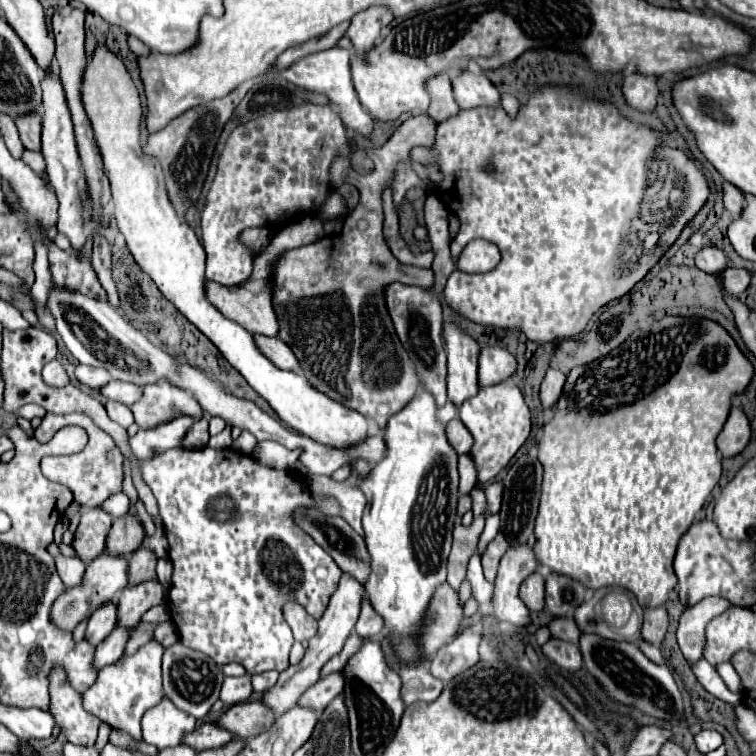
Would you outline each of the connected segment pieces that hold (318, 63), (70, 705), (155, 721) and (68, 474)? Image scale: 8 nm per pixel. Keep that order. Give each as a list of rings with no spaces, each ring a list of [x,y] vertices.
[[[331,47],[331,51],[319,51],[319,55],[307,55],[307,59],[299,59],[299,63],[293,63],[291,67],[287,67],[287,71],[283,71],[281,77],[285,77],[287,81],[291,81],[297,87],[325,93],[335,105],[341,107],[339,115],[341,115],[345,127],[353,129],[355,133],[367,135],[373,129],[373,119],[363,111],[363,107],[355,95],[349,61],[351,61],[351,51],[341,49],[341,47]]]
[[[63,669],[51,673],[51,713],[65,731],[69,743],[91,747],[97,739],[101,719],[89,715],[81,705],[81,695],[67,685]]]
[[[163,697],[163,703],[157,703],[143,715],[143,739],[147,739],[147,743],[155,745],[157,749],[175,747],[181,743],[185,731],[195,729],[195,723],[195,717],[179,711],[171,699]]]
[[[47,413],[43,417],[43,423],[35,429],[35,439],[41,443],[47,443],[61,427],[65,425],[79,425],[87,431],[89,435],[89,443],[87,447],[77,453],[77,455],[61,455],[61,457],[43,457],[41,459],[41,471],[47,479],[61,483],[65,487],[71,489],[73,499],[85,507],[91,509],[95,505],[101,505],[107,497],[115,495],[121,491],[123,487],[123,455],[119,451],[119,447],[113,443],[113,439],[101,431],[91,419],[87,419],[87,415],[83,413],[69,413],[69,415],[55,415],[55,413]]]

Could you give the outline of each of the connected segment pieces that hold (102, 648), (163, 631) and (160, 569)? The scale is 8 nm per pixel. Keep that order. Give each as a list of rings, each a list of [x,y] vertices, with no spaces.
[[[115,627],[115,631],[111,631],[111,635],[103,643],[97,645],[95,659],[93,659],[97,671],[101,671],[103,667],[107,667],[107,665],[111,665],[111,663],[115,663],[115,661],[121,659],[129,635],[131,635],[131,629]]]
[[[165,621],[165,623],[157,625],[153,637],[155,641],[157,641],[157,643],[161,643],[163,647],[171,647],[173,643],[177,643],[177,641],[179,641],[177,631],[175,631],[175,627],[173,627],[173,623],[171,623],[171,621]]]
[[[165,555],[165,557],[161,557],[161,559],[157,559],[157,577],[159,577],[159,583],[165,587],[165,589],[169,589],[171,587],[171,561],[169,561],[169,557]]]

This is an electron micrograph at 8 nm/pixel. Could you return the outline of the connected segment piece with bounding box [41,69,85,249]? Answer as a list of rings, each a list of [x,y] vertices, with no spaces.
[[[51,69],[43,77],[43,135],[41,135],[41,151],[47,163],[47,175],[51,187],[59,199],[59,221],[57,229],[65,233],[73,245],[73,249],[81,249],[85,243],[83,235],[83,217],[81,217],[81,199],[77,183],[83,177],[83,169],[79,163],[77,143],[71,127],[71,113],[67,111],[67,99],[63,99],[63,85],[59,75]]]

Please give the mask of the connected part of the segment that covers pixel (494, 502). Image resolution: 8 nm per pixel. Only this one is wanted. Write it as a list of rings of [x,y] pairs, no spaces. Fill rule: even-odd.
[[[499,481],[489,483],[485,487],[485,495],[487,495],[487,513],[499,513],[501,499],[503,499],[503,485]]]

